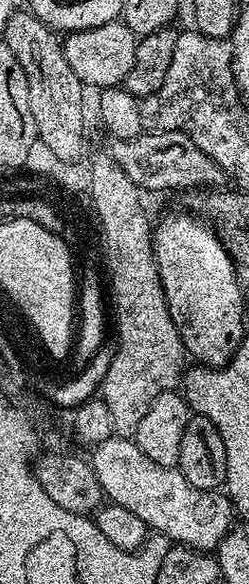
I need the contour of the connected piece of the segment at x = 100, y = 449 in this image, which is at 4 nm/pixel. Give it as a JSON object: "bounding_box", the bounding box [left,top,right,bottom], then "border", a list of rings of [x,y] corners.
{"bounding_box":[89,435,233,551],"border":[[[112,435],[90,450],[89,460],[110,504],[125,507],[144,521],[148,530],[165,535],[172,543],[211,551],[217,539],[233,527],[231,498],[219,489],[193,487],[178,468],[153,463],[135,446],[134,440]]]}

